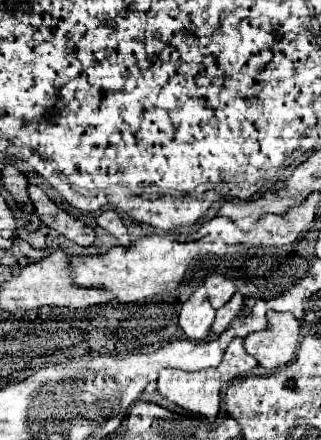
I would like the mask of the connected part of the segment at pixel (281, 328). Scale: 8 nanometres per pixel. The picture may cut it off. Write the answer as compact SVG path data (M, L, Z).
M268 313L270 329L250 333L246 341L252 347L246 347L246 351L258 359L260 367L274 371L278 367L284 367L290 363L298 349L298 333L300 333L300 321L294 319L292 313Z

